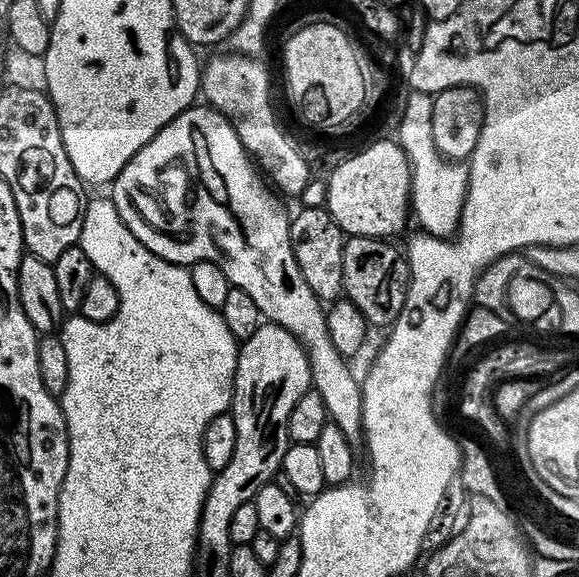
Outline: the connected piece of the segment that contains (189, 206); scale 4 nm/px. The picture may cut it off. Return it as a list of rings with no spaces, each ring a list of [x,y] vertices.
[[[192,106],[181,114],[177,114],[177,118],[173,118],[161,131],[153,134],[153,138],[149,138],[149,142],[145,142],[145,146],[141,146],[141,150],[137,150],[137,154],[133,154],[133,158],[129,158],[129,162],[125,162],[121,174],[117,174],[117,178],[111,181],[109,185],[109,198],[117,206],[117,214],[121,218],[121,222],[125,222],[125,226],[129,226],[131,233],[150,252],[157,254],[170,264],[190,266],[202,260],[208,260],[217,266],[221,266],[221,270],[225,270],[231,285],[245,290],[245,294],[249,294],[249,298],[253,298],[253,302],[257,302],[260,317],[266,318],[270,323],[292,332],[299,340],[299,345],[307,351],[307,361],[311,371],[311,388],[319,392],[321,398],[325,401],[325,410],[330,423],[341,426],[341,430],[345,430],[348,434],[358,433],[363,426],[363,385],[360,377],[358,375],[355,377],[351,373],[351,368],[347,365],[350,363],[339,353],[337,346],[333,346],[333,338],[329,338],[329,330],[327,329],[327,313],[324,305],[313,294],[313,290],[309,290],[305,278],[301,278],[301,270],[297,270],[297,258],[293,258],[293,250],[291,249],[291,221],[289,212],[283,209],[282,202],[284,203],[284,201],[272,191],[268,181],[257,171],[256,165],[247,155],[245,146],[241,142],[241,138],[237,138],[237,130],[233,130],[231,123],[222,114],[216,112],[214,108],[210,106],[199,107]]]

